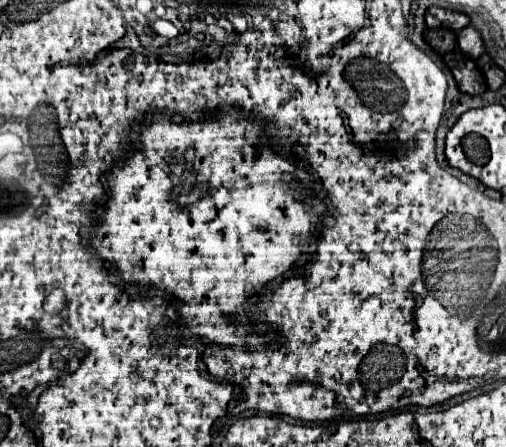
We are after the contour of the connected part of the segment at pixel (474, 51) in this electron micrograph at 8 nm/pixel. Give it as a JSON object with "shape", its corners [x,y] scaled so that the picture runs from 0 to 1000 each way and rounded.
{"shape":[[[923,58],[923,63],[915,63],[911,72],[903,72],[903,98],[907,98],[907,107],[919,116],[919,121],[927,121],[931,130],[947,130],[951,121],[955,121],[955,94],[951,94],[951,81],[947,81],[947,72],[935,63],[935,58]]]}

